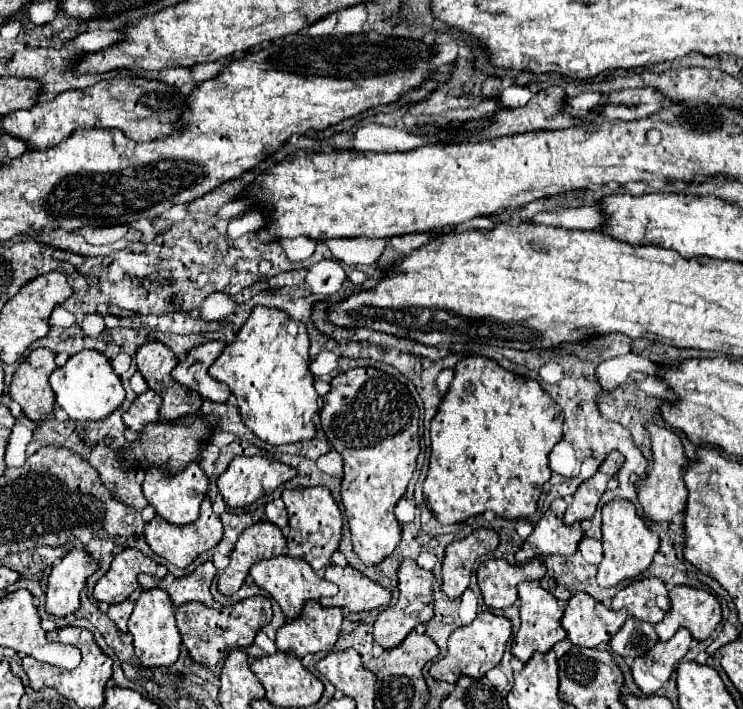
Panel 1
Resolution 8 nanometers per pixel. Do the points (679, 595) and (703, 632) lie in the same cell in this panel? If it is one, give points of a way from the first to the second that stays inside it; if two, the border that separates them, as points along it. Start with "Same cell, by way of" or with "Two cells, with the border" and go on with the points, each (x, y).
Same cell, by way of (704, 629)

